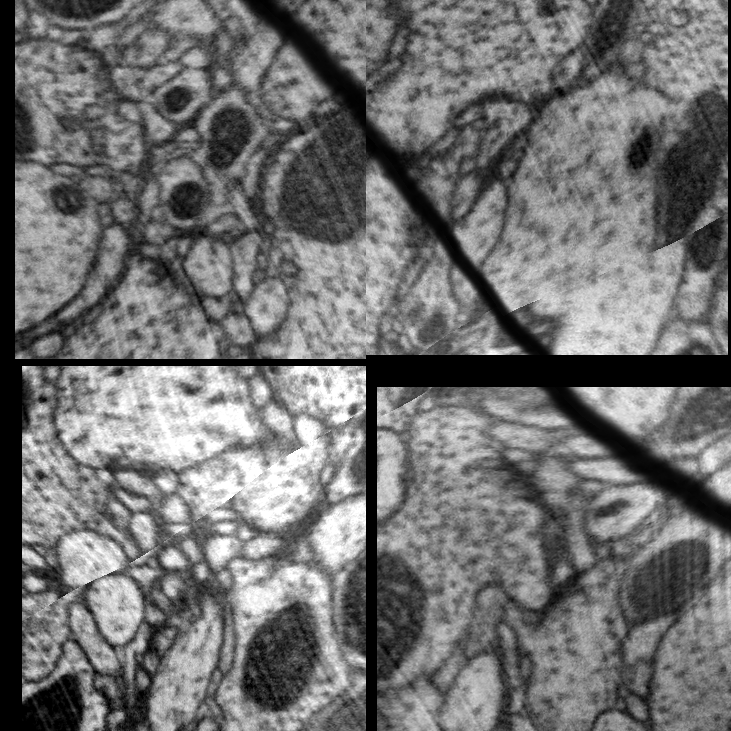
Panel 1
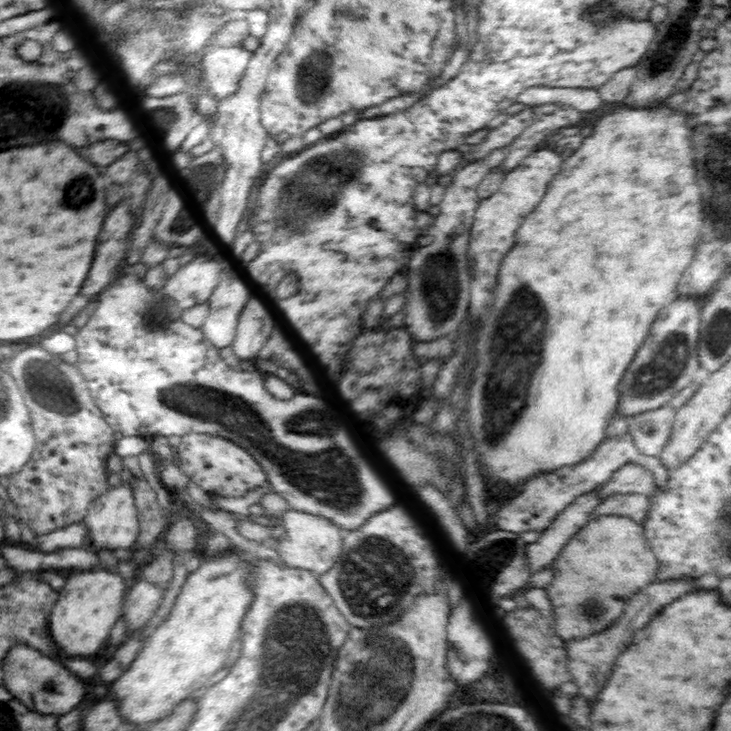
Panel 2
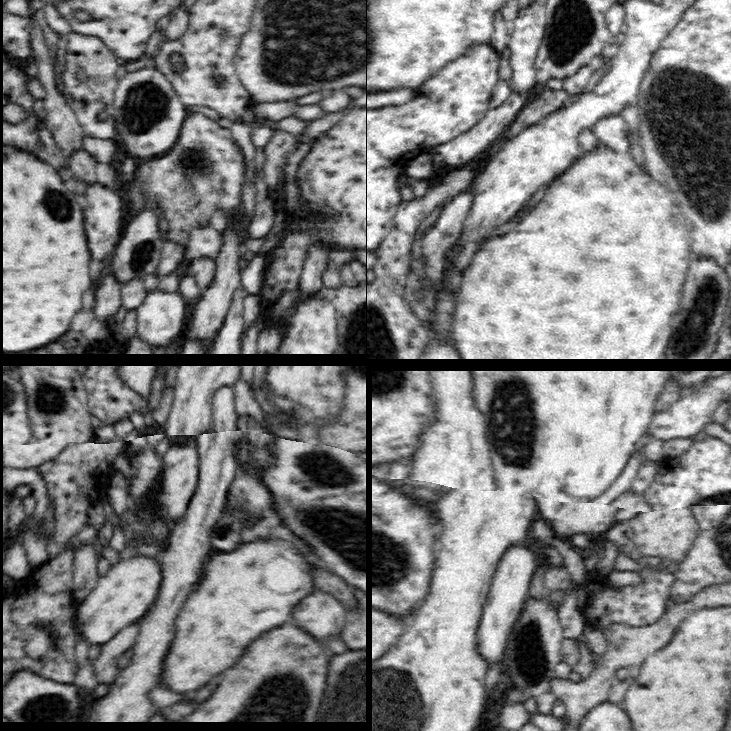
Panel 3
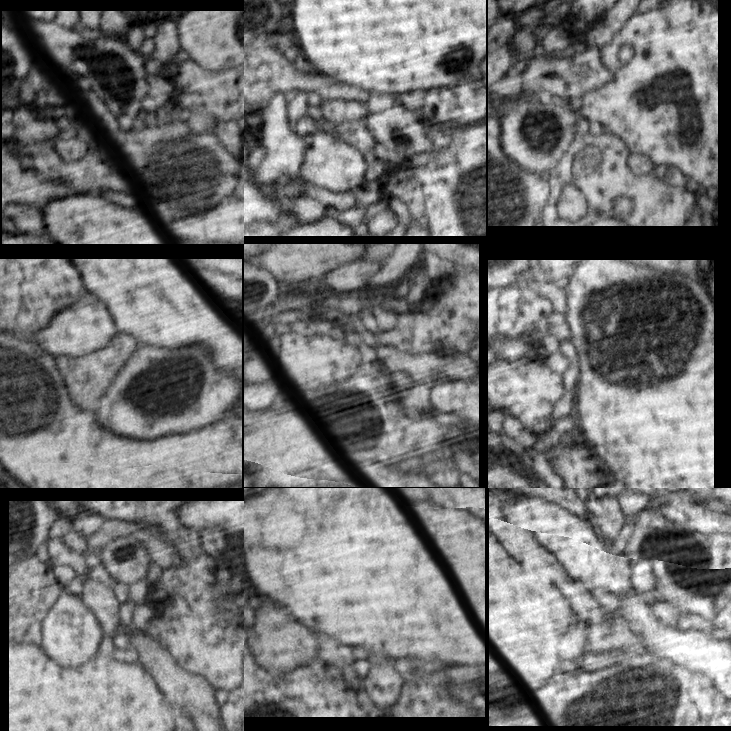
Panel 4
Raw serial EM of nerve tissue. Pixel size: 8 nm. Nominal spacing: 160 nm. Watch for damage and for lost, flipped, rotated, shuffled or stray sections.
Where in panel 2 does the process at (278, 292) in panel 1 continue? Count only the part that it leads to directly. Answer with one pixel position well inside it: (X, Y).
(255, 322)

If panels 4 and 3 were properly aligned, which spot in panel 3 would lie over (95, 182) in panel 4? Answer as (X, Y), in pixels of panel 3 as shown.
(174, 623)

